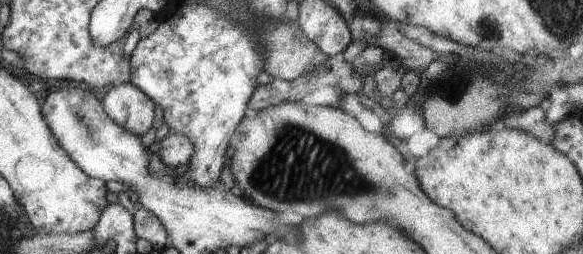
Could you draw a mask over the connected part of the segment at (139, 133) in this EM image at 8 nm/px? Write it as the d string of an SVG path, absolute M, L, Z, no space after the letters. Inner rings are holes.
M130 82L114 85L101 104L114 123L140 139L155 124L154 101Z

